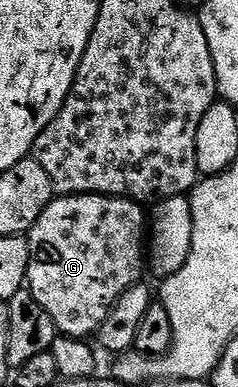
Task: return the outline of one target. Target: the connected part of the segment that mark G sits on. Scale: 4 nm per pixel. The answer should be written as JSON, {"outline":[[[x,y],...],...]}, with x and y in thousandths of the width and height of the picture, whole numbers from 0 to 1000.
{"outline":[[[261,504],[227,509],[197,530],[197,540],[181,540],[164,571],[147,571],[139,589],[118,597],[113,615],[130,643],[130,685],[113,695],[113,716],[105,718],[113,747],[139,760],[147,778],[164,778],[164,788],[181,788],[181,798],[197,798],[197,819],[214,819],[214,829],[231,829],[244,858],[290,866],[303,876],[403,868],[408,853],[424,848],[433,829],[487,788],[496,767],[534,744],[597,729],[592,690],[601,700],[601,682],[618,669],[618,545],[597,527],[555,514],[466,504]]]}

